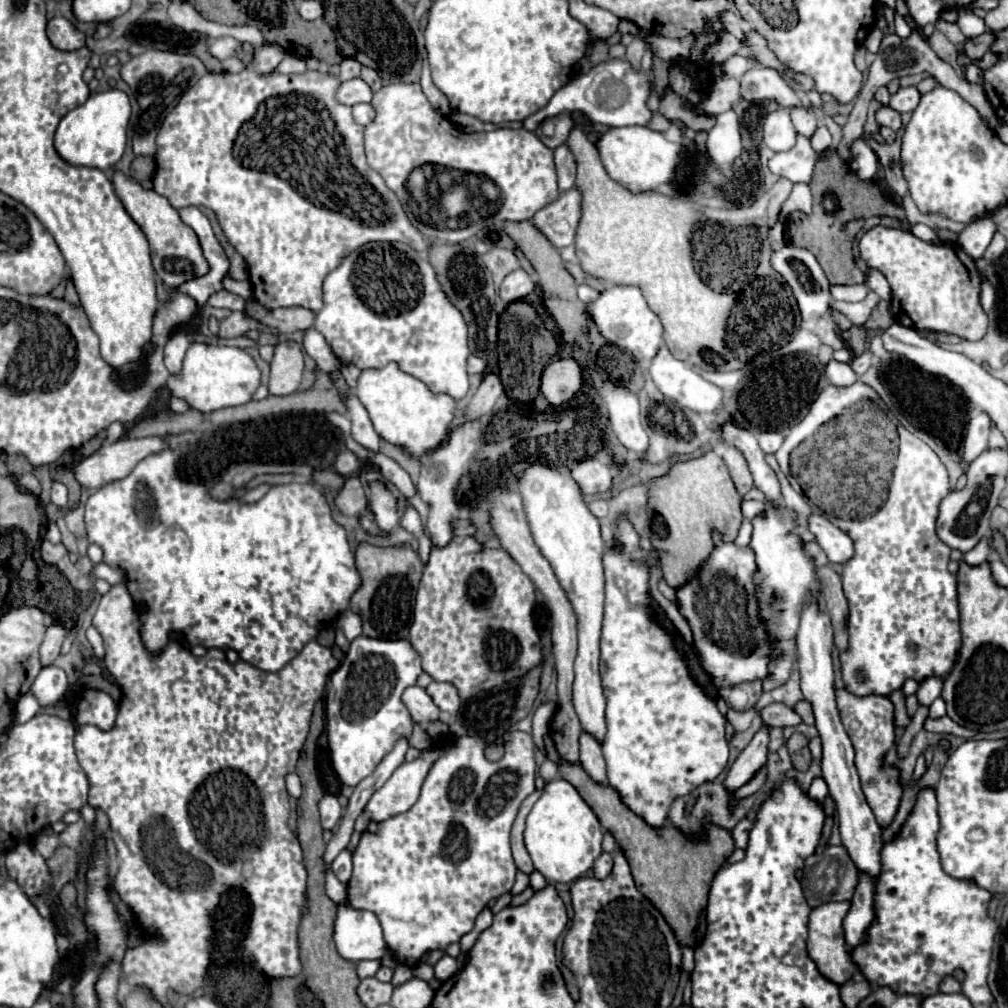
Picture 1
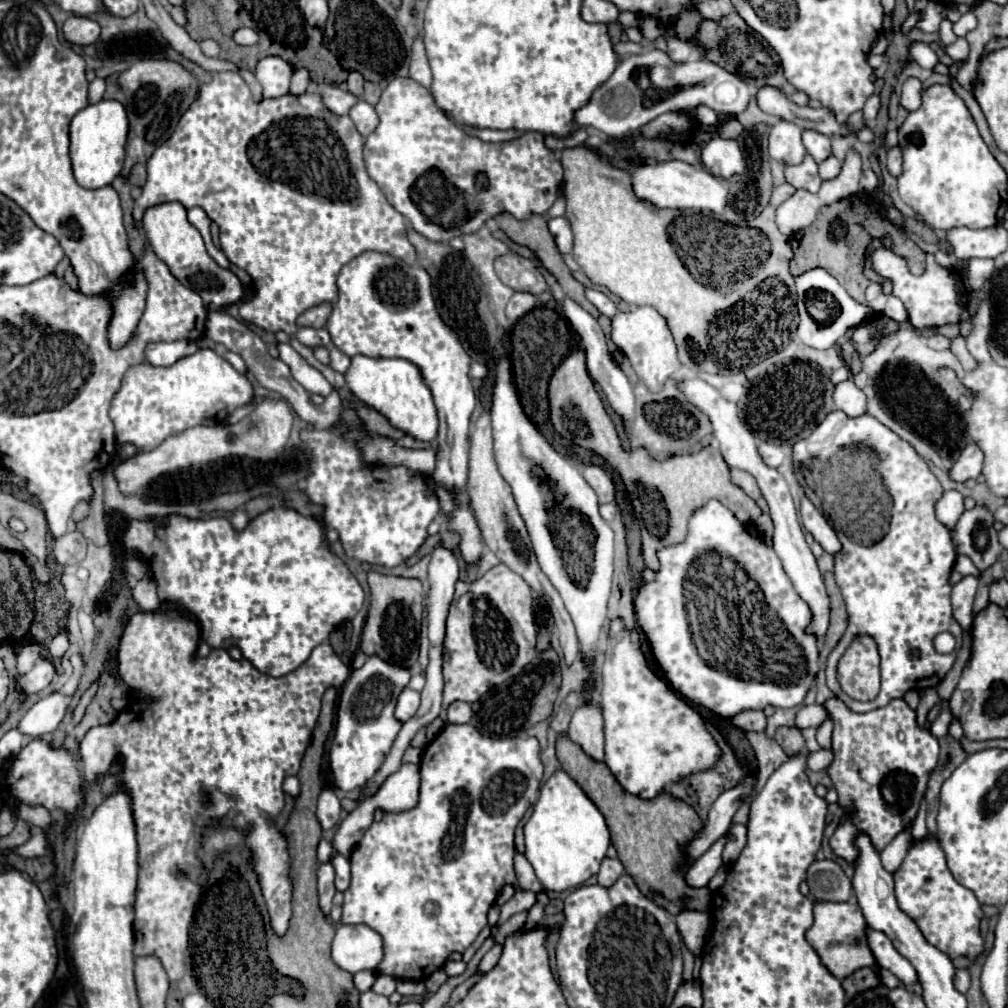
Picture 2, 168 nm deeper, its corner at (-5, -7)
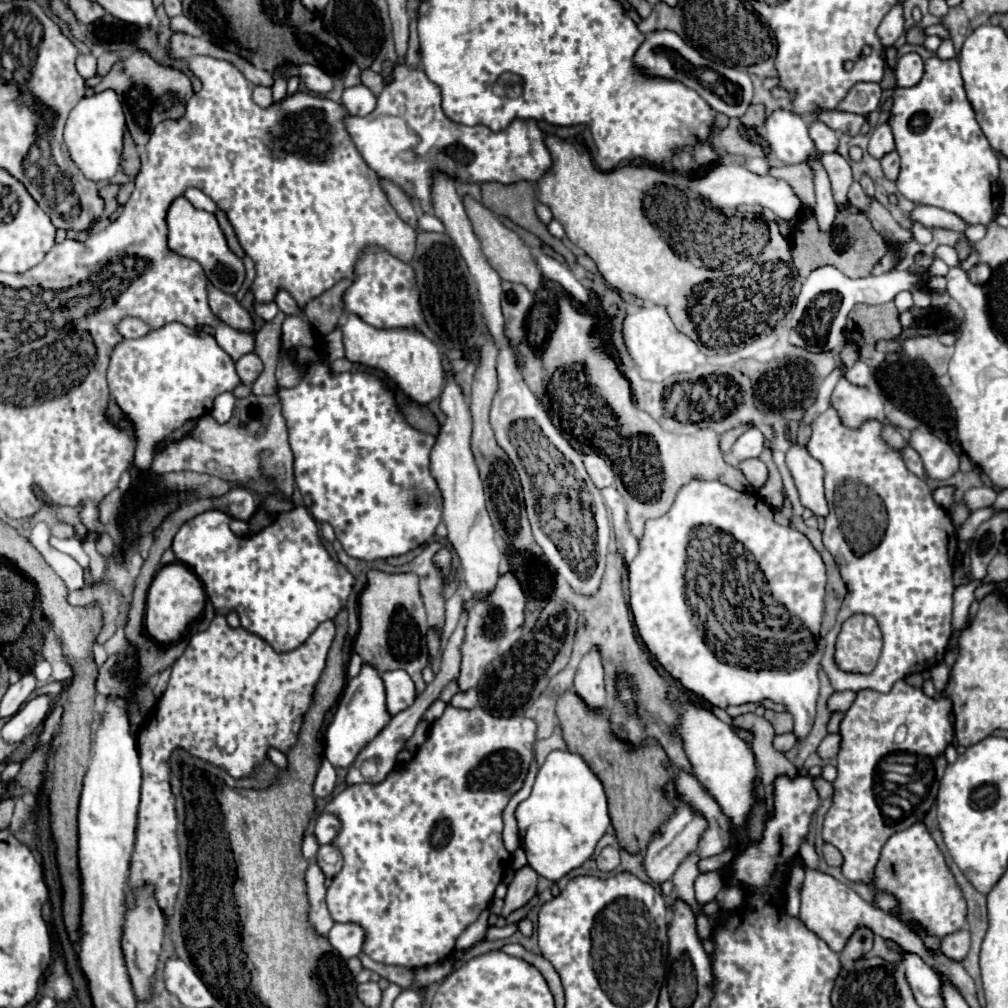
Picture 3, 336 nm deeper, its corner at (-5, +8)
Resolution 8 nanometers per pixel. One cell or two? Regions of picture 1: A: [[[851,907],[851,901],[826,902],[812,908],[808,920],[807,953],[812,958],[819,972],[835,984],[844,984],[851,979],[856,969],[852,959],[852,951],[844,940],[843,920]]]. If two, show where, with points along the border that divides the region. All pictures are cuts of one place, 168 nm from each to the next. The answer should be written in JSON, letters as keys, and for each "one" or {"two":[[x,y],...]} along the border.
{"A":"one"}

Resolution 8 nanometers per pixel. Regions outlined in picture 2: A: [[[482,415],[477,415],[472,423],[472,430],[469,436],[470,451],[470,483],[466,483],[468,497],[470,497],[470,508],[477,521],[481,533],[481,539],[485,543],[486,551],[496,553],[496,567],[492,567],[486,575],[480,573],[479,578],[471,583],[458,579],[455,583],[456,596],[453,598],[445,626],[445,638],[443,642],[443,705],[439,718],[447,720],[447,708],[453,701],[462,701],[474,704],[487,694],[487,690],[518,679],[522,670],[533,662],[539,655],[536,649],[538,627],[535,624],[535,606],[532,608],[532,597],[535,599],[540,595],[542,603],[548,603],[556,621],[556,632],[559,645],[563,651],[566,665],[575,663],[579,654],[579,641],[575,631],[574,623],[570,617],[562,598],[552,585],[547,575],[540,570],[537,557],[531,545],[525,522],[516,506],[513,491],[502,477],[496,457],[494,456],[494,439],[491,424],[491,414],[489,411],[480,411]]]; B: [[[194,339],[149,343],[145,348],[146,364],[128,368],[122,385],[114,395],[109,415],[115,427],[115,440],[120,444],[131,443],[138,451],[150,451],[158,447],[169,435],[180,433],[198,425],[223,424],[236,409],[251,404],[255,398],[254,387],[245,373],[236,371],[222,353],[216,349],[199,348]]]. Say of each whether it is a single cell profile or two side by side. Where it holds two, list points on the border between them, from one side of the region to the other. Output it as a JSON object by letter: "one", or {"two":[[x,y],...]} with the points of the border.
{"A":{"two":[[498,562],[503,562],[513,570],[532,589],[534,595]]},"B":{"two":[[199,349],[176,360],[169,366],[158,366],[147,362]]}}

